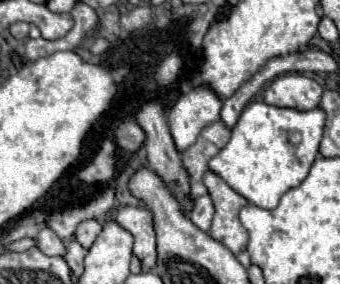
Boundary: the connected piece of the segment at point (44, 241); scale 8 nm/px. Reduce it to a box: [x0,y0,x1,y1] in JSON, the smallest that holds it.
[35,228,65,256]

